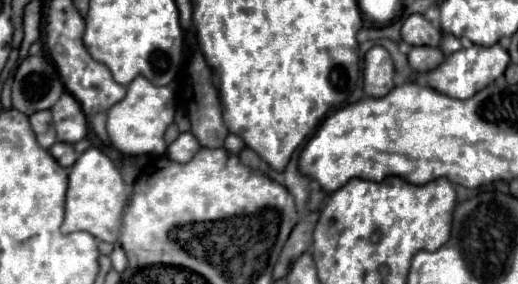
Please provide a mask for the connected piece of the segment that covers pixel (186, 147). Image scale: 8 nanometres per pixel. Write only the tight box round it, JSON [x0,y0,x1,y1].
[166,133,200,163]

